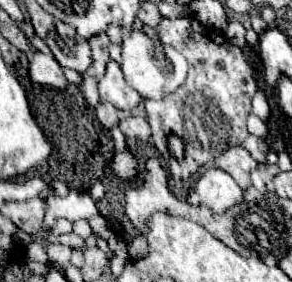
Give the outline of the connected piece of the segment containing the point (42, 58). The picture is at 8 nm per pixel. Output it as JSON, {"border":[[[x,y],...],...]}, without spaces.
{"border":[[[34,51],[32,59],[30,59],[30,79],[34,83],[50,85],[56,89],[66,89],[66,85],[68,85],[58,61],[54,61],[54,57],[48,57],[40,51]]]}

